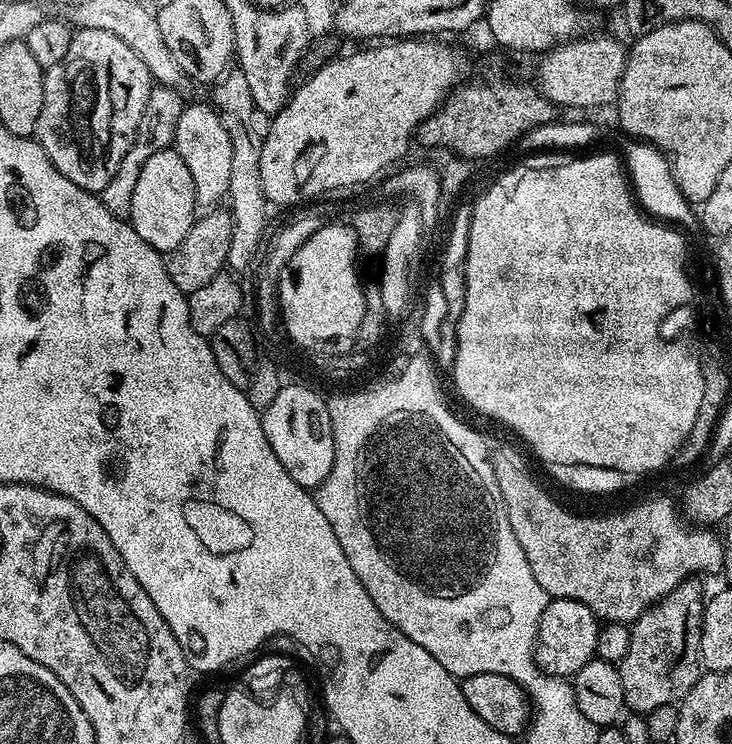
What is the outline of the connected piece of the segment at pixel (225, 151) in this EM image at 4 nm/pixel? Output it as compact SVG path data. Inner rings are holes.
M204 104L184 106L178 118L174 141L176 152L186 162L186 170L190 170L190 178L194 178L194 194L197 205L204 210L212 210L216 204L225 199L230 186L230 134L226 134L226 126L222 126L220 115L215 107Z

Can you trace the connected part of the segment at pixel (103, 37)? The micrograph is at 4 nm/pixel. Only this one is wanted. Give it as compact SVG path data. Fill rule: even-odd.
M81 28L73 35L70 50L66 50L66 58L44 73L42 110L38 114L34 139L42 146L42 150L46 150L50 162L54 162L56 169L70 178L74 186L82 186L82 190L99 194L134 144L153 87L152 75L146 70L142 58L138 58L138 54L134 54L134 50L130 50L122 38L106 34L106 30Z

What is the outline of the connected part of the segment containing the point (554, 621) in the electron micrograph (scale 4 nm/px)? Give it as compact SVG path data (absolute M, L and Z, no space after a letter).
M570 598L549 599L536 635L536 664L540 671L546 676L575 676L578 670L582 670L582 666L586 666L586 662L590 662L596 656L601 627L601 621L596 619L590 606Z

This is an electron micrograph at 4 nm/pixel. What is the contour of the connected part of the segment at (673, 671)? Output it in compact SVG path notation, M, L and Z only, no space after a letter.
M699 579L683 580L670 594L662 597L633 620L630 627L630 650L626 650L626 658L622 658L618 665L622 678L625 705L633 713L647 714L658 706L676 704L684 699L684 695L696 685L696 680L702 674L700 658L700 639L702 638L702 618L706 603L706 592L700 589Z

